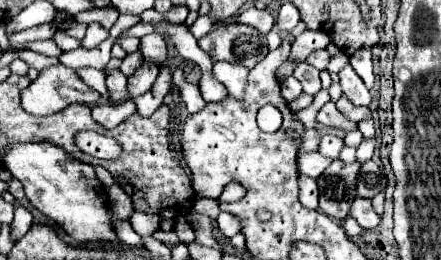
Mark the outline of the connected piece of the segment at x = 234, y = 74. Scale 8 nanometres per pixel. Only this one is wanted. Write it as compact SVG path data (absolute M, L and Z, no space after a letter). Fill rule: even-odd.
M217 61L213 63L213 77L225 85L229 97L235 97L235 99L243 99L243 93L245 93L245 87L247 87L247 75L249 75L249 69L243 67L243 65L235 65L235 63L225 63L225 61Z

